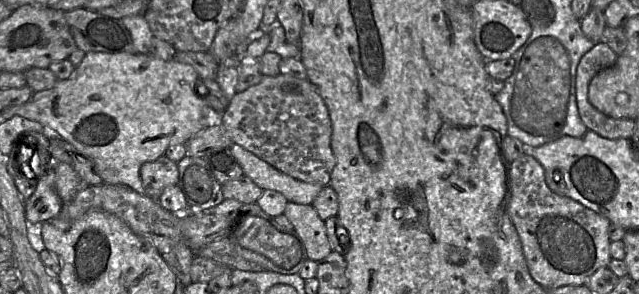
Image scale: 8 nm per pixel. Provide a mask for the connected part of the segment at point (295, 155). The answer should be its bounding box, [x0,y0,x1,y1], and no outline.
[217,73,335,186]

